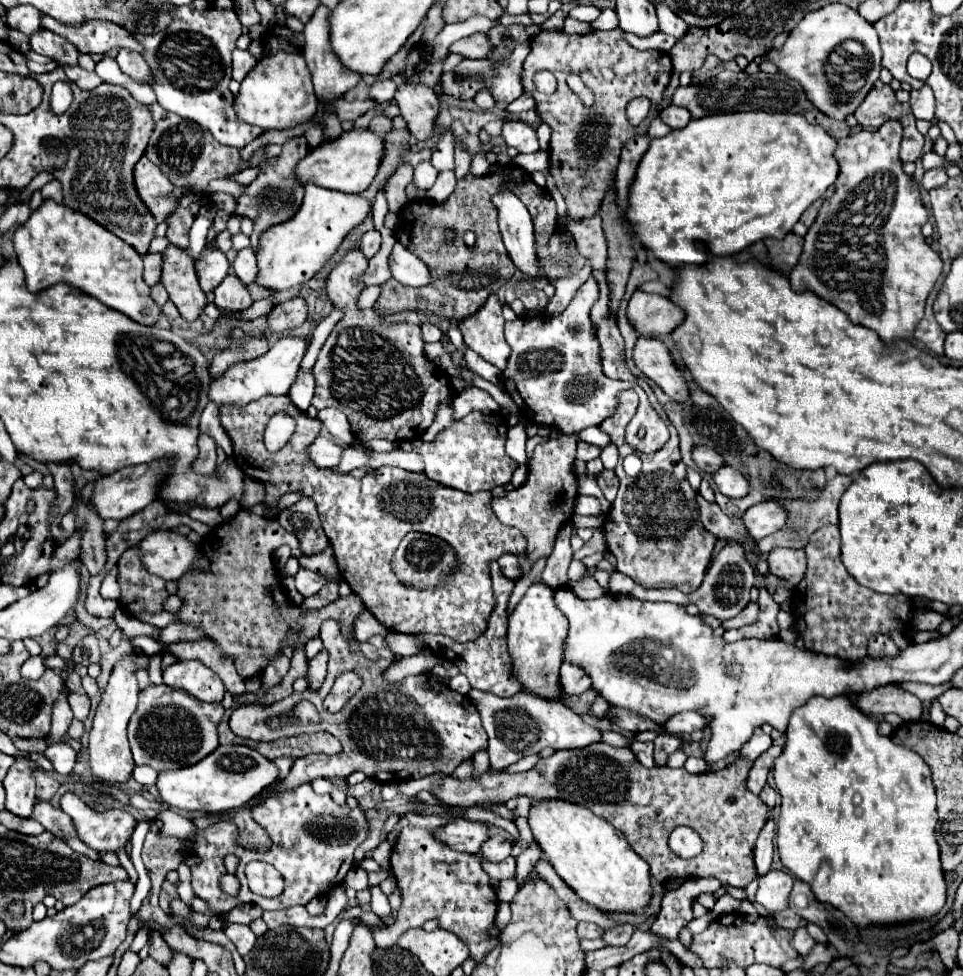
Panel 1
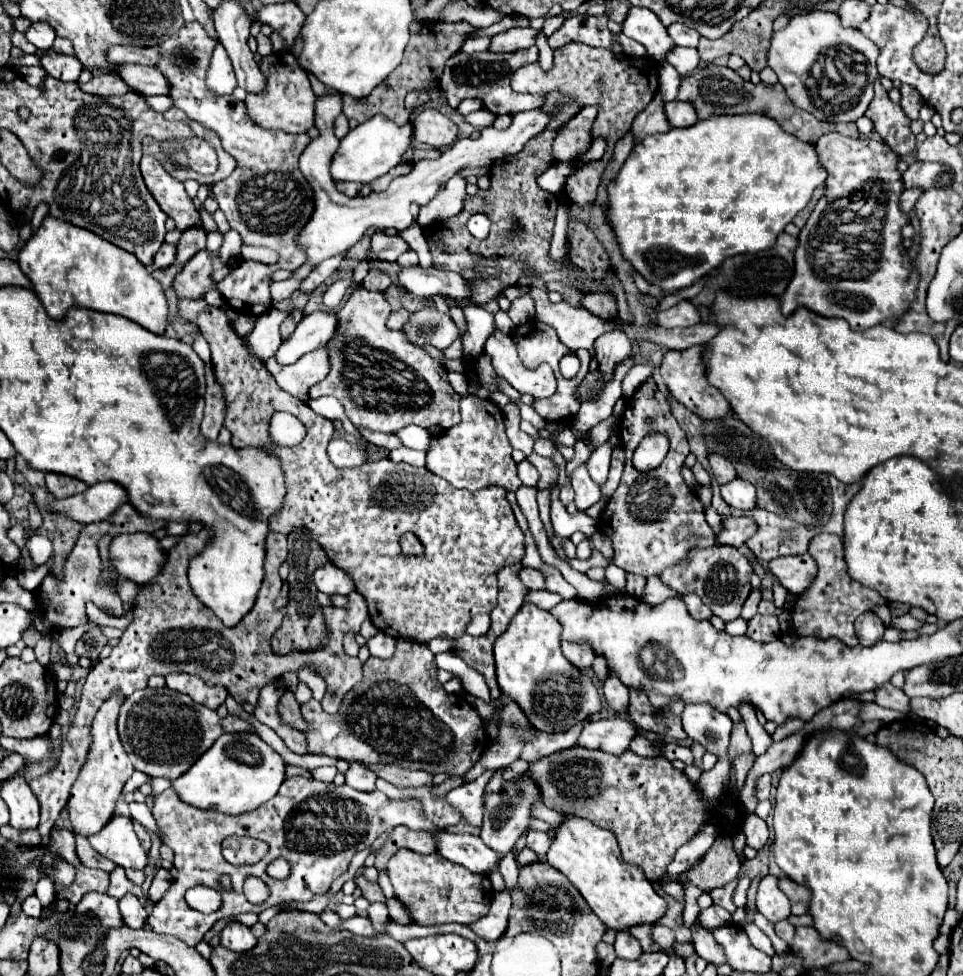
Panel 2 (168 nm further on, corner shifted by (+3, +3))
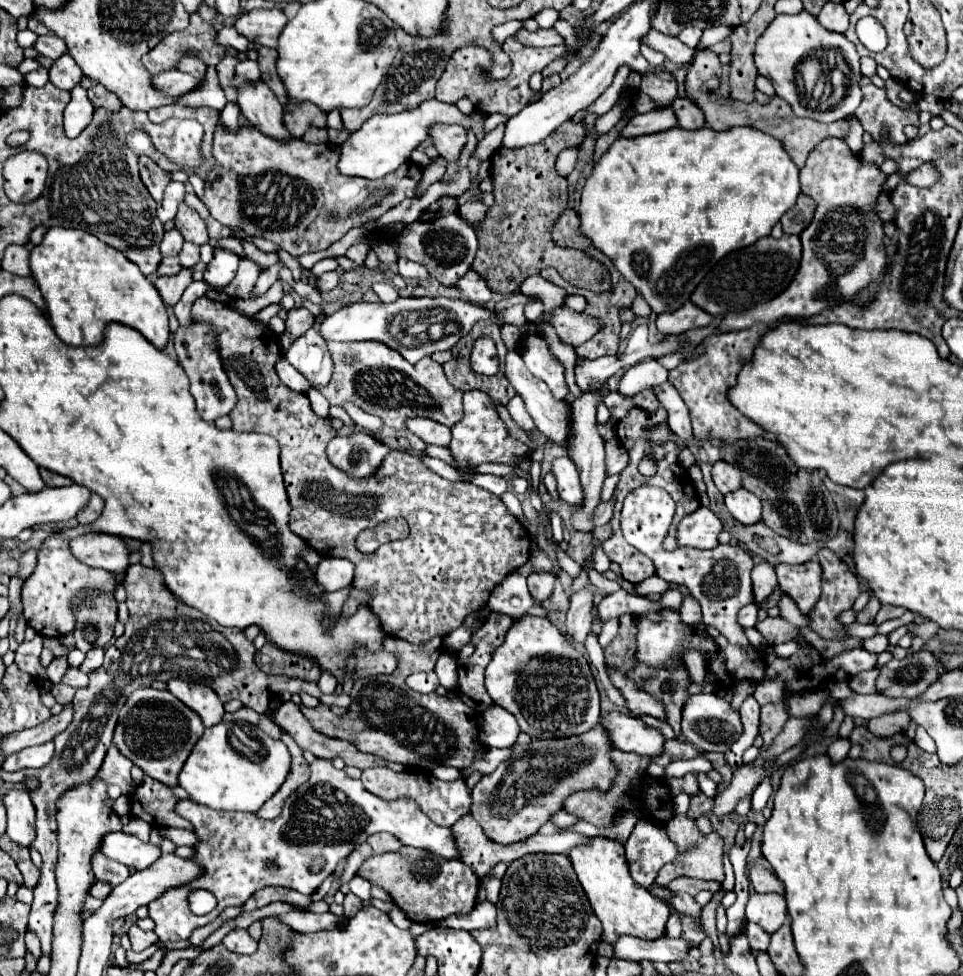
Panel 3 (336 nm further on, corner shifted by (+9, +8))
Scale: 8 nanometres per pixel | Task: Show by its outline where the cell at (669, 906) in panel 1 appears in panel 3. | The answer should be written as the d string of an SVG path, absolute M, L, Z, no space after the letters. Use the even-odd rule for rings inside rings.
M641 819L625 843L625 853L631 877L639 885L653 885L659 869L673 861L679 849L669 839L666 830L661 829L661 825Z

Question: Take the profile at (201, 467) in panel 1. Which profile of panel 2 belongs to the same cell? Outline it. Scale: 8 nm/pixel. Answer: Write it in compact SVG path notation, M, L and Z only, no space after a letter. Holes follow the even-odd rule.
M205 364L205 380L207 380L207 392L205 392L205 416L201 422L201 434L207 440L217 440L217 434L223 428L225 418L225 396L223 386L217 382L211 364Z

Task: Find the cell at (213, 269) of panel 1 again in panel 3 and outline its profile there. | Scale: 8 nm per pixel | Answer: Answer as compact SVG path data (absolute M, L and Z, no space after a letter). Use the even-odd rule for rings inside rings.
M181 269L177 275L157 277L157 279L153 279L153 283L155 283L159 295L163 297L163 301L167 305L175 305L181 299L181 295L187 289L187 285L193 281L191 275L193 275L191 269Z

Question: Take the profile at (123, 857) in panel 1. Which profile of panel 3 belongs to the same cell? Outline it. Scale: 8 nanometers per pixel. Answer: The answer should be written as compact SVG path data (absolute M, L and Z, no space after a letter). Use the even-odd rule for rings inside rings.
M131 925L131 927L127 929L127 935L129 935L131 945L133 945L135 951L143 951L143 949L147 949L149 945L153 945L155 941L159 941L153 931L151 931L151 933L145 933L145 931L141 931L137 925Z

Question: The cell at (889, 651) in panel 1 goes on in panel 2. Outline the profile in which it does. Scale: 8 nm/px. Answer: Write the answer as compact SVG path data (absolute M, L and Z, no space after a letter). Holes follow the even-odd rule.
M867 612L867 614L861 614L855 620L855 632L859 636L861 646L871 646L877 640L881 640L881 634L885 632L885 626L873 612Z

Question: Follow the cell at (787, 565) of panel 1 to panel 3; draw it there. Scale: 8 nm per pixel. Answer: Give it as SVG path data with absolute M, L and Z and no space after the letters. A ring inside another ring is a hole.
M807 561L803 565L779 563L775 565L777 581L783 593L787 593L803 615L807 615L817 597L821 595L821 567L817 561Z

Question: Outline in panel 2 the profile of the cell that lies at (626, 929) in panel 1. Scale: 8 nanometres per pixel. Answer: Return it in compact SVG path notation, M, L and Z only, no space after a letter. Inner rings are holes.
M617 932L615 954L617 958L623 958L623 960L635 960L639 958L639 954L643 954L643 948L637 942L637 938L633 938L629 932Z

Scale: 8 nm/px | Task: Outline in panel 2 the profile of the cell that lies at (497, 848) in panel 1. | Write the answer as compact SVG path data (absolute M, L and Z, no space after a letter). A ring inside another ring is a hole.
M519 776L517 780L507 782L503 792L497 794L487 794L485 796L485 816L483 816L483 826L481 826L481 840L501 856L511 852L515 846L517 838L527 834L529 830L529 820L531 820L531 806L535 802L541 802L541 790L535 784L533 778L529 776Z

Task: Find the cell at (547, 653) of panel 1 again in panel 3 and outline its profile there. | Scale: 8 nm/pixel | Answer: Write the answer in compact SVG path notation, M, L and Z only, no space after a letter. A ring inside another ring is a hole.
M525 615L509 627L503 645L493 651L491 663L487 665L485 687L493 703L511 711L517 717L521 731L533 739L581 735L599 723L599 691L589 661L561 635L561 631L547 617Z

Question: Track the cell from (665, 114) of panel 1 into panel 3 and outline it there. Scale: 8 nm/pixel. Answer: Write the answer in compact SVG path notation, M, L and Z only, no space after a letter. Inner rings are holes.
M677 97L671 103L671 109L673 109L675 117L677 117L679 127L683 127L683 129L701 129L701 127L705 127L703 111L691 99Z

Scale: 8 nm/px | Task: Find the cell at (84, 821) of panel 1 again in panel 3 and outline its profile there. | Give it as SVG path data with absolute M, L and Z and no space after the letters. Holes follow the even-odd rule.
M123 831L107 833L101 841L101 853L109 859L115 859L127 867L133 867L137 871L149 867L157 857L161 857L161 849L139 841L135 835L127 835Z

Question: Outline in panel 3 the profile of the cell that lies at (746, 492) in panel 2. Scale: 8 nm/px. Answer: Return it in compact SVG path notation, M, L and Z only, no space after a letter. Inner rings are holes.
M743 487L727 493L725 505L727 505L729 513L743 525L753 525L761 519L761 501Z

